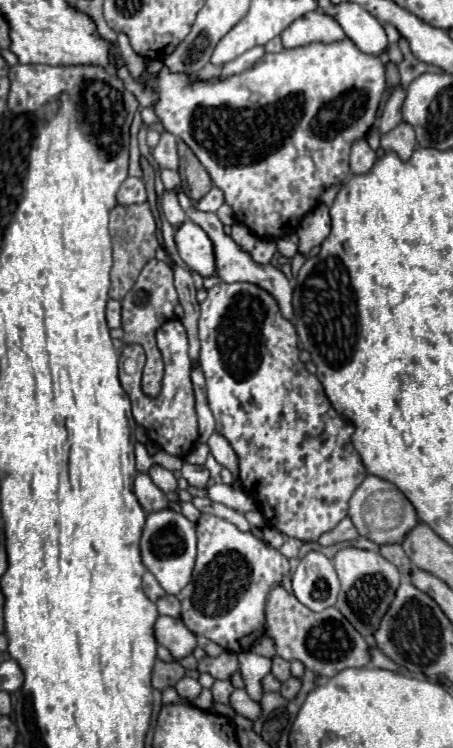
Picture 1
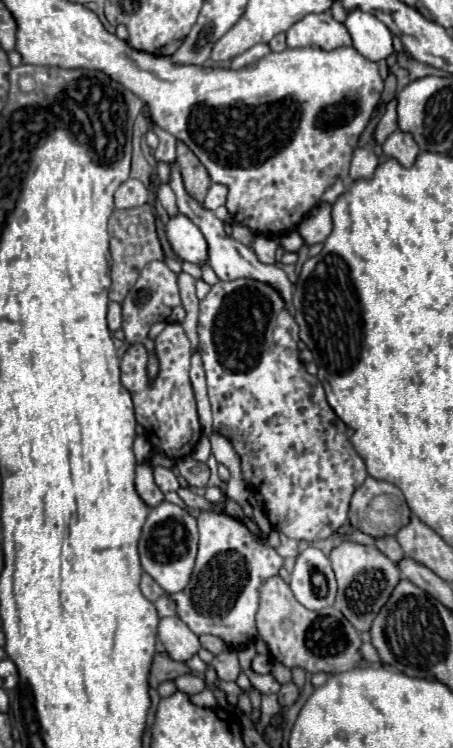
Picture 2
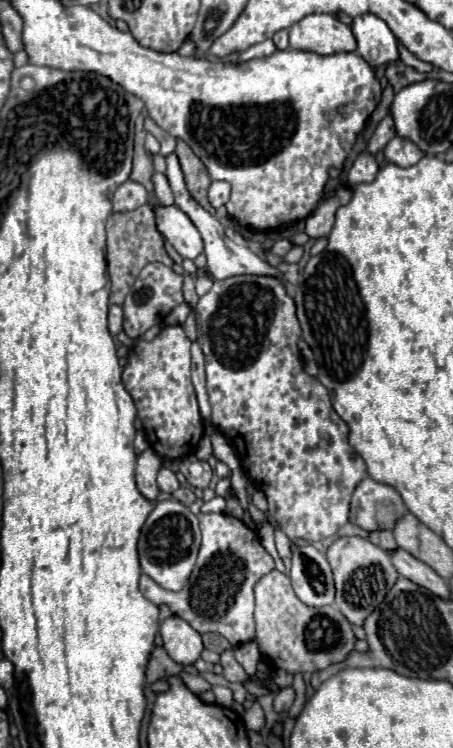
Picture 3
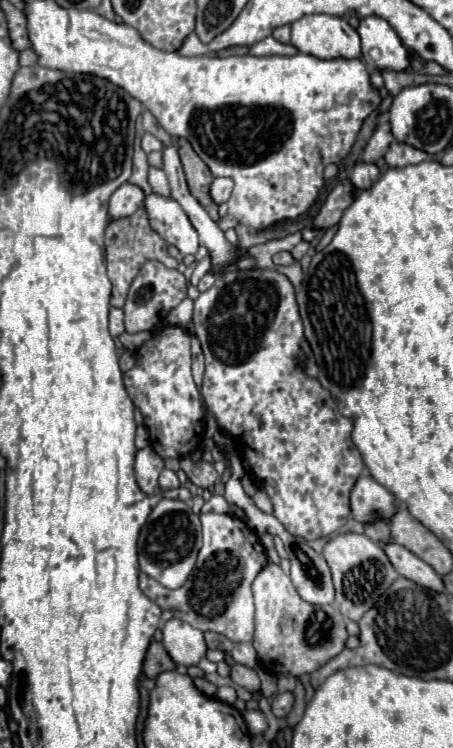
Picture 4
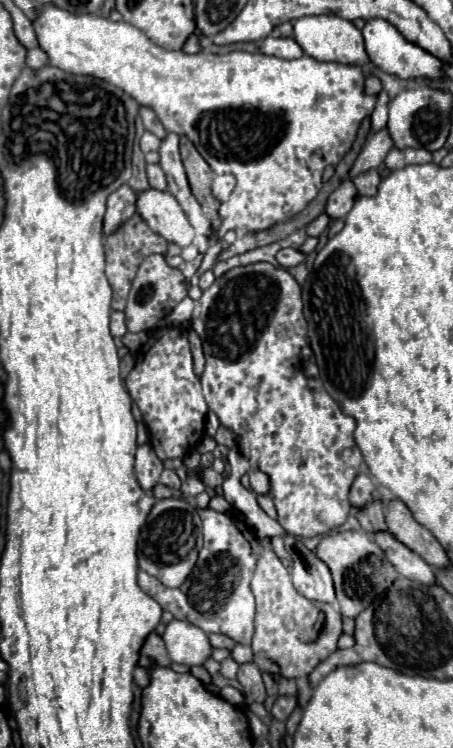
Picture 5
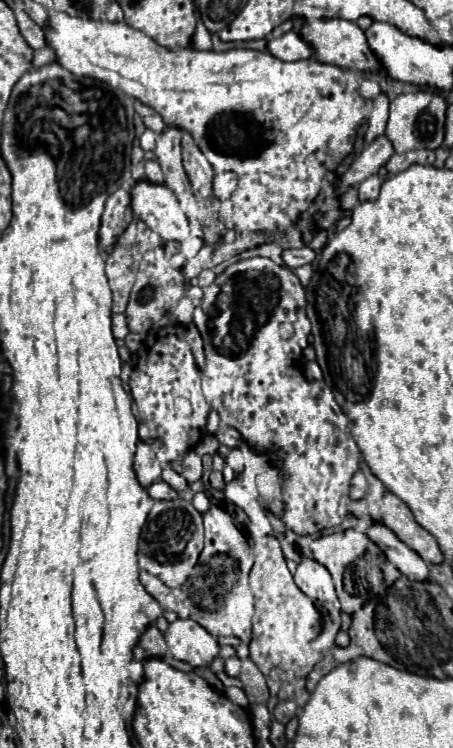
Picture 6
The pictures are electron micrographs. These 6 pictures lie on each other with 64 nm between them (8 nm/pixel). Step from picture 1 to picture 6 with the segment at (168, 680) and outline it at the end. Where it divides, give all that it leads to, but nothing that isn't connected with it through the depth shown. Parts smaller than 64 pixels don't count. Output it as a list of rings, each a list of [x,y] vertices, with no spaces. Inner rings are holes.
[[[152,626],[152,628],[146,628],[144,636],[140,636],[134,648],[134,660],[144,662],[152,658],[164,658],[166,652],[168,652],[168,646],[166,646],[164,634],[156,626]]]

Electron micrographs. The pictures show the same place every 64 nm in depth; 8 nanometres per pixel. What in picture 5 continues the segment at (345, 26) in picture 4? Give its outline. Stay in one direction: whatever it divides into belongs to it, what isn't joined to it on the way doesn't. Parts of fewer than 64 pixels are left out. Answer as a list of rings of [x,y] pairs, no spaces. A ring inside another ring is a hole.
[[[304,16],[294,22],[294,36],[292,36],[304,54],[322,60],[322,62],[340,62],[340,64],[360,64],[364,66],[368,62],[368,56],[364,56],[364,40],[360,36],[360,30],[340,16]]]

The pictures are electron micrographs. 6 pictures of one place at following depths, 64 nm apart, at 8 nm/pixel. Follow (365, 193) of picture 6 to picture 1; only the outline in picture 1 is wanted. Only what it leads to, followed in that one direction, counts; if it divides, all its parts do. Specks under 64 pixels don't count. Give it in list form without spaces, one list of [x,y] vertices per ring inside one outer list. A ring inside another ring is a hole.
[[[366,138],[356,140],[350,150],[350,170],[354,174],[364,174],[368,172],[368,168],[372,168],[374,162],[376,162],[376,152],[368,146]]]

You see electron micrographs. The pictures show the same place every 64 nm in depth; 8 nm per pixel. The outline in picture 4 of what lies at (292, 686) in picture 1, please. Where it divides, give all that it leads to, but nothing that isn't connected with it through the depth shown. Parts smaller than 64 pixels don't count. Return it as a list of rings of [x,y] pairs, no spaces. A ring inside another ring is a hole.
[[[282,692],[282,694],[278,694],[278,696],[274,698],[274,702],[272,702],[272,712],[274,712],[274,716],[284,718],[284,716],[290,712],[292,704],[294,704],[294,694],[292,694],[292,692]]]

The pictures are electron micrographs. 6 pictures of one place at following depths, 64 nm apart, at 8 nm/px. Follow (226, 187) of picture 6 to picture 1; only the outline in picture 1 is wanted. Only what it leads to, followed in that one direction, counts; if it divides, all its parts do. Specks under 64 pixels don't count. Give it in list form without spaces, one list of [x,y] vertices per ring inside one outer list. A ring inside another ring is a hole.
[[[212,186],[212,190],[196,202],[196,208],[202,212],[216,212],[220,206],[224,204],[224,192],[220,192],[220,188]]]

